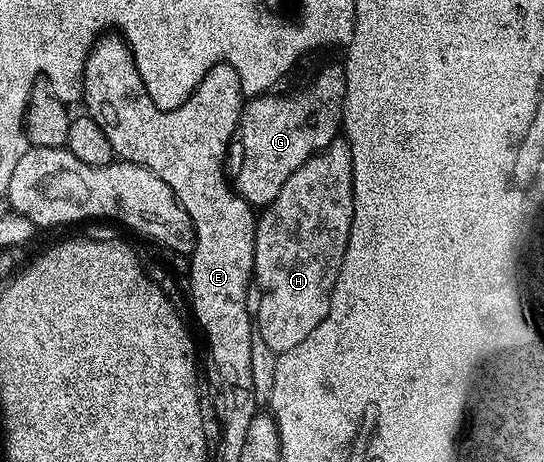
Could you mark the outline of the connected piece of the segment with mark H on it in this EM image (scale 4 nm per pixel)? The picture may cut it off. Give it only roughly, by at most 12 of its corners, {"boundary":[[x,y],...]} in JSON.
{"boundary":[[347,142],[263,207],[254,329],[278,356],[326,320],[351,223]]}

